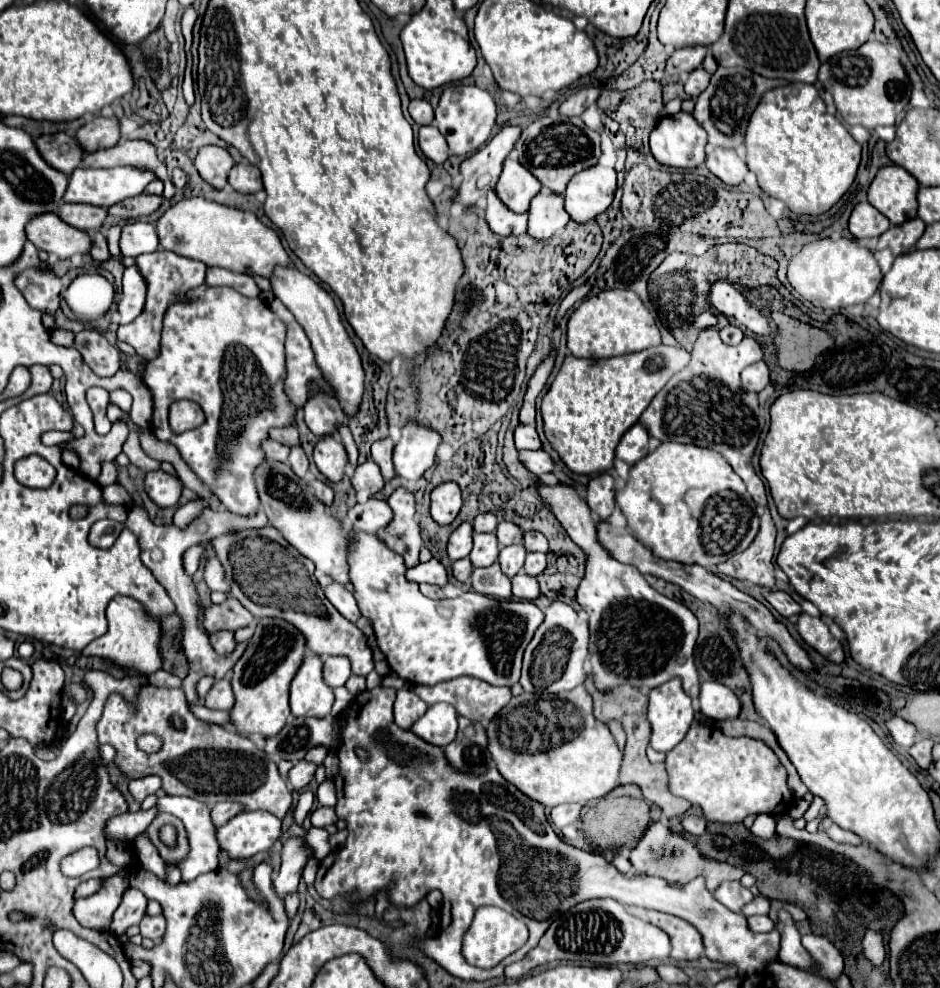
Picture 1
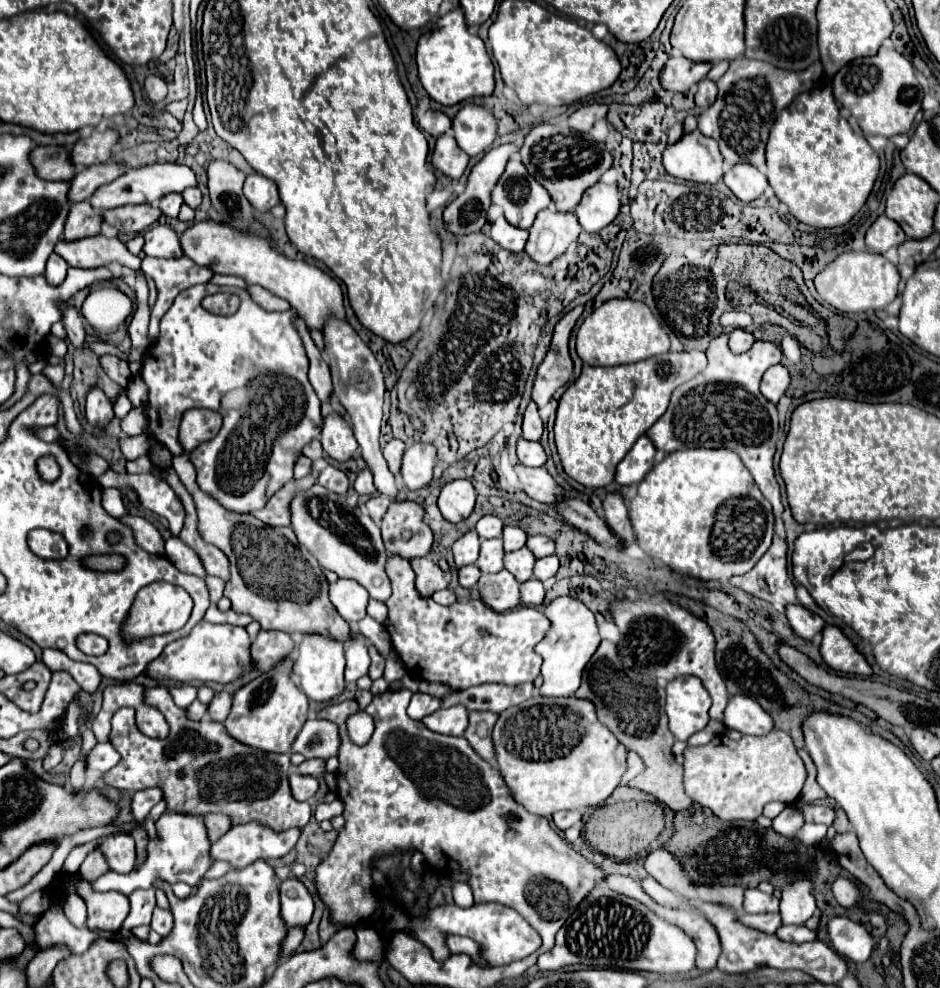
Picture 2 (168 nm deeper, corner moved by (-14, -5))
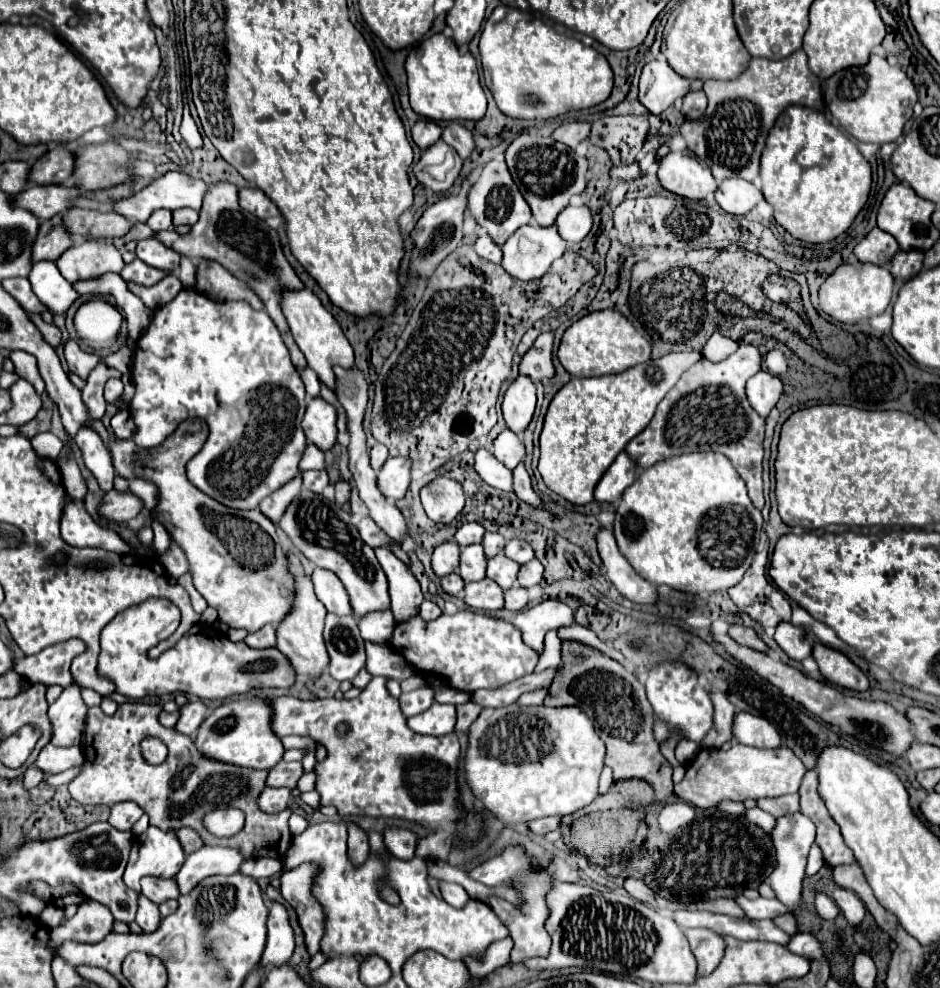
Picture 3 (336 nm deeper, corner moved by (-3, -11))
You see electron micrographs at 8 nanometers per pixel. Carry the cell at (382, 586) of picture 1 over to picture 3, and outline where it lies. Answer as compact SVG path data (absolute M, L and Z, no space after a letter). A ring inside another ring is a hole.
M470 610L456 612L454 616L442 614L440 618L430 620L430 622L426 622L420 616L416 616L416 618L412 618L412 620L402 622L402 624L396 626L390 644L400 654L404 654L404 658L416 670L444 676L450 682L452 688L464 690L464 692L470 692L470 694L474 690L480 690L480 688L500 688L500 686L516 680L516 678L532 674L534 668L536 668L536 664L538 664L538 654L530 646L524 644L522 634L520 634L518 628L514 628L510 622L496 620L492 616L476 614L476 612L470 612Z

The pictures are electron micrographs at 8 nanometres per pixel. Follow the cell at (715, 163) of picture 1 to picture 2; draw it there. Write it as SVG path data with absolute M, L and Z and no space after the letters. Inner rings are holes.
M735 164L725 172L723 182L743 202L751 202L759 198L763 190L769 186L765 174L751 164Z

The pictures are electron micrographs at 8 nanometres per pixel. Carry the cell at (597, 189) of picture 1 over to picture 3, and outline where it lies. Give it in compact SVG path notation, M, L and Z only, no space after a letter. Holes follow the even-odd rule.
M566 206L558 218L556 218L556 228L560 232L560 236L568 242L568 244L576 244L580 242L592 228L592 214L586 206Z

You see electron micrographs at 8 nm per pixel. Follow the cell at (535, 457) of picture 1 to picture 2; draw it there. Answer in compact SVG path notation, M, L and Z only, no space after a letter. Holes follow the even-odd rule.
M519 438L519 442L517 442L517 458L521 464L531 466L531 468L545 466L545 462L547 462L547 454L545 454L543 446L539 442L529 442L523 438Z

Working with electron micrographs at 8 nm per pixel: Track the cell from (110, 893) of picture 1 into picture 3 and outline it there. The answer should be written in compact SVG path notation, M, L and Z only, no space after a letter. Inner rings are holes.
M86 902L78 906L78 912L64 924L50 930L50 946L56 954L56 948L64 940L78 942L100 942L106 934L112 932L112 914L100 902Z

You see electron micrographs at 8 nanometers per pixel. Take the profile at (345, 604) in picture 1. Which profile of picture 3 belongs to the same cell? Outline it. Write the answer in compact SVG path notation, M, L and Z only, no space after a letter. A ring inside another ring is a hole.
M314 568L312 582L314 582L314 592L316 592L318 600L326 606L328 612L338 614L338 616L352 614L348 594L346 594L342 582L336 578L336 574L332 574L330 570L324 570L324 568Z

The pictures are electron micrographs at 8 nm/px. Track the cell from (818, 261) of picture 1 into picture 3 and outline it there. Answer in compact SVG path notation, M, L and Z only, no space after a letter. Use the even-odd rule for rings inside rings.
M844 264L820 288L820 308L838 322L854 324L860 320L868 320L872 316L882 314L892 298L894 278L888 268L874 266L874 264Z

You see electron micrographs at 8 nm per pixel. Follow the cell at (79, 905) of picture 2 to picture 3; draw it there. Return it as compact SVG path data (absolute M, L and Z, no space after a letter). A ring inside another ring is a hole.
M48 904L48 906L42 910L40 920L42 920L48 928L54 928L54 926L58 926L60 922L64 922L64 912L62 912L62 908L56 908L56 906L50 906L50 904Z

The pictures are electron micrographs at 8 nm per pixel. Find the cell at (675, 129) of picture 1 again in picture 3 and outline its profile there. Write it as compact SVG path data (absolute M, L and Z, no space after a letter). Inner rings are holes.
M688 150L664 156L660 160L658 178L668 192L690 200L704 200L718 188L708 166Z

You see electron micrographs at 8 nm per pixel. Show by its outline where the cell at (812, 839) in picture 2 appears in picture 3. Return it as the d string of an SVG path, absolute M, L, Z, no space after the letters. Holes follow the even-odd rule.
M794 812L794 814L786 814L776 818L776 826L770 832L774 850L776 850L776 870L768 876L768 884L774 888L778 900L788 906L790 910L800 906L800 896L802 896L802 880L804 880L804 868L806 868L806 856L808 850L814 842L814 822L802 814L802 812Z

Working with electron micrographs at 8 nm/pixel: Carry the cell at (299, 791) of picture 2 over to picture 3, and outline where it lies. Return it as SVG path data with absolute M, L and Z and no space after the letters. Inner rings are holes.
M266 788L260 798L258 798L258 806L264 808L264 812L272 814L272 812L280 812L288 808L292 792L288 788Z

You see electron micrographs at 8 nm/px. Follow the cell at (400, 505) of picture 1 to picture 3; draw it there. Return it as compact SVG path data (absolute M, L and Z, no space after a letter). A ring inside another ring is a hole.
M362 518L358 524L358 534L360 538L364 540L364 544L372 546L372 548L378 548L378 546L390 546L390 544L396 544L392 538L384 536L384 532L380 532L380 528L372 522L372 518Z

